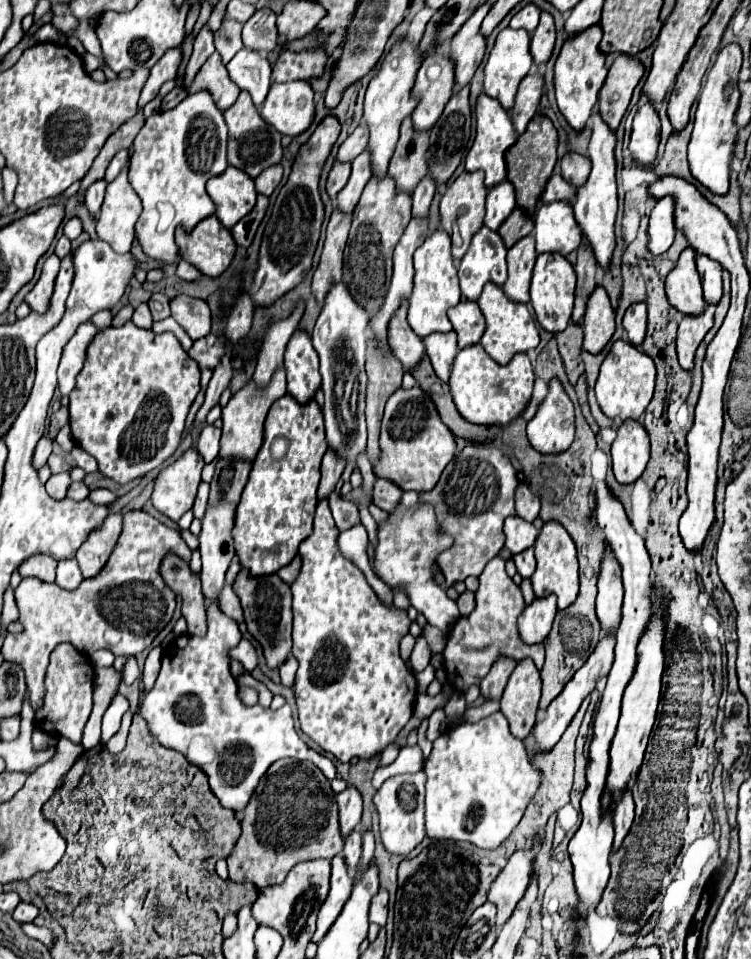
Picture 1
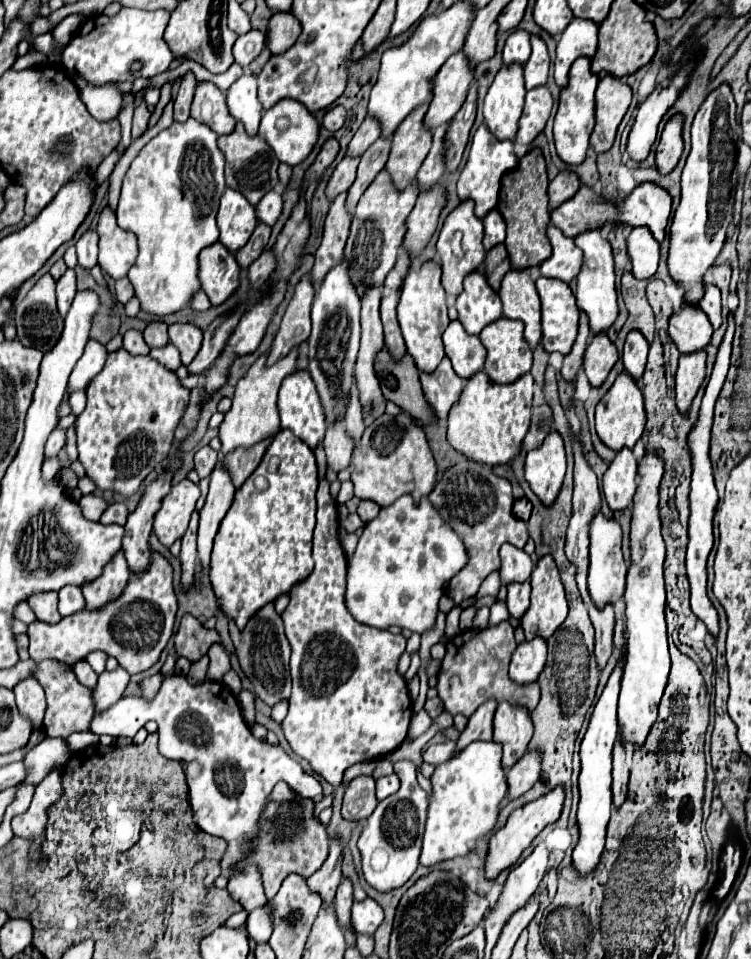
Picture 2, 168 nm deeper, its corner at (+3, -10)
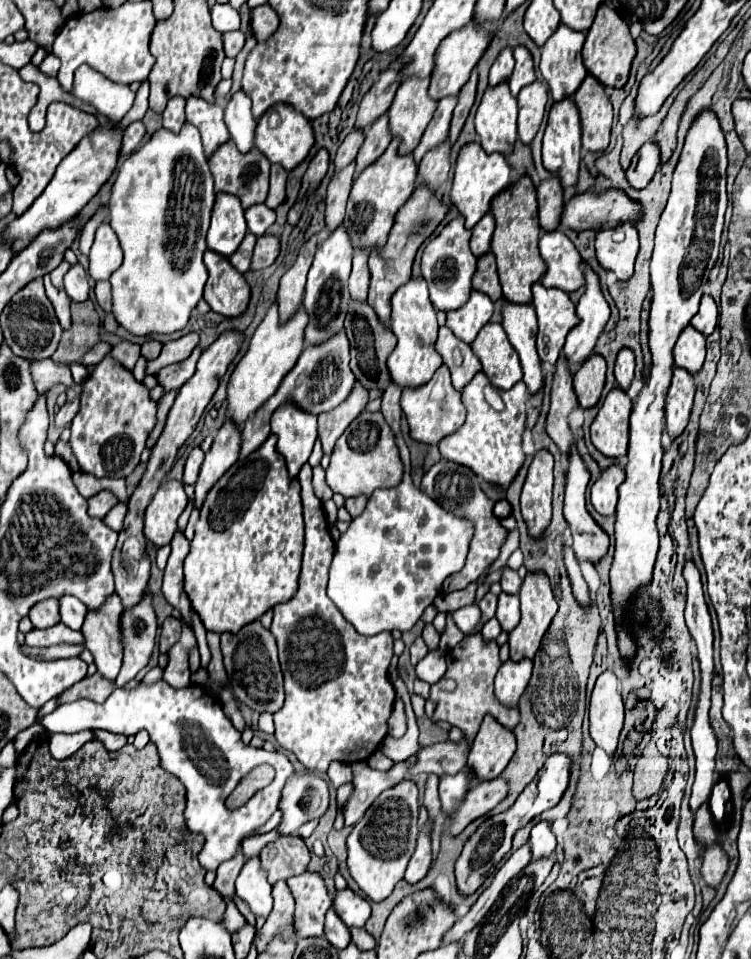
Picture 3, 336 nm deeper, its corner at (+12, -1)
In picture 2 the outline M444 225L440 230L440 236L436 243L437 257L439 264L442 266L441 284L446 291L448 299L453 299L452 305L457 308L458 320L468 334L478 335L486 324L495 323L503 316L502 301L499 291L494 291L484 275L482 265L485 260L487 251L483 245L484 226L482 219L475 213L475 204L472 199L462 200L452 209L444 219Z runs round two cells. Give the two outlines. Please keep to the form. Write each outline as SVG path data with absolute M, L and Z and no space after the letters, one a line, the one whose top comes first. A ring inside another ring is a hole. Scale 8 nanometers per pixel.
M472 199L462 200L444 219L440 236L436 243L437 257L442 266L441 284L448 299L457 297L463 290L465 276L482 267L487 251L483 245L484 226L475 213Z
M482 267L470 272L463 281L463 290L453 298L458 320L468 334L478 335L486 324L495 323L503 316L499 291L494 291L484 275Z

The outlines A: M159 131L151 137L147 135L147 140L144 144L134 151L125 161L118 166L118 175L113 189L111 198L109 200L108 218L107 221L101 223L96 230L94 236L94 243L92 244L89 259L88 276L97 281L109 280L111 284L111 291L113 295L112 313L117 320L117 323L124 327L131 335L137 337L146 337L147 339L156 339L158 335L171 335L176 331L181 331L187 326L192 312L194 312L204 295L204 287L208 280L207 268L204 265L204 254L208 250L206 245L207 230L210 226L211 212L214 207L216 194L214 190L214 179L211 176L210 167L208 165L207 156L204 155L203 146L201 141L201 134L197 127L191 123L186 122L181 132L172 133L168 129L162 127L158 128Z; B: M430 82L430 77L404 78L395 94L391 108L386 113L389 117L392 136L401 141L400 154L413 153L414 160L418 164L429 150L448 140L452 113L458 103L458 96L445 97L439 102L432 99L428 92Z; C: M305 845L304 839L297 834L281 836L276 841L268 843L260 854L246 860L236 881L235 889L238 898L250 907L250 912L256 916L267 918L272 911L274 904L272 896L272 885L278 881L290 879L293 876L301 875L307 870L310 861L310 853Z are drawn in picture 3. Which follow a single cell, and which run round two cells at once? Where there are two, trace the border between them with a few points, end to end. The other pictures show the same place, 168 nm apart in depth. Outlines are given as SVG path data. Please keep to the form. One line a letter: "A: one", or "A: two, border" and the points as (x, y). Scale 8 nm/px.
A: two, border (107, 221), (118, 238), (123, 253), (121, 264), (108, 277), (109, 279)
B: two, border (438, 102), (436, 109), (424, 128), (420, 141), (412, 152)
C: two, border (260, 854), (261, 867), (265, 871), (267, 880), (271, 885)

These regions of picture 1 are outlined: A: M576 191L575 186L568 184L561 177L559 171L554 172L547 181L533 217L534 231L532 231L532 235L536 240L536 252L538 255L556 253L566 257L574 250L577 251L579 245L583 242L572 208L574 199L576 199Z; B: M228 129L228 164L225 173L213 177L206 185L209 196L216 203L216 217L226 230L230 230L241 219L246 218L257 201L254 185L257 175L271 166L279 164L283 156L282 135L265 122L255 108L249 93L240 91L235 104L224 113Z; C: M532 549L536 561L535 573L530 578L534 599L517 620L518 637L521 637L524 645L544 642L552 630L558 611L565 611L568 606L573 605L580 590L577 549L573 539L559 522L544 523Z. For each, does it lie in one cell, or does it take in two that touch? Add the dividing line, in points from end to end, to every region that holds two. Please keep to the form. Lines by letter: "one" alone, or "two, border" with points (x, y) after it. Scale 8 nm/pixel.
A: two, border (571, 204), (568, 201), (551, 201), (537, 208)
B: two, border (229, 165), (241, 169), (253, 181)
C: two, border (534, 598), (552, 595), (555, 598), (557, 611)

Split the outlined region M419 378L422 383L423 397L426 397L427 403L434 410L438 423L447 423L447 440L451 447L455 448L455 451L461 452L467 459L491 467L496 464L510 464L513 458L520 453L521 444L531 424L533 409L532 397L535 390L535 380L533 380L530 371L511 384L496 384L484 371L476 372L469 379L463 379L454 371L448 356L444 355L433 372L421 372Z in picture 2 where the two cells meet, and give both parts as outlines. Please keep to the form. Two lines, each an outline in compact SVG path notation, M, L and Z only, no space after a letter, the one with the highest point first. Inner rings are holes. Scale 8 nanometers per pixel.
M447 355L433 372L421 372L419 378L423 397L434 410L438 423L446 422L450 409L464 389L465 379L454 371Z
M484 371L465 379L464 389L446 419L451 447L465 458L491 467L510 464L520 453L531 424L534 388L535 380L530 371L511 384L496 384Z

